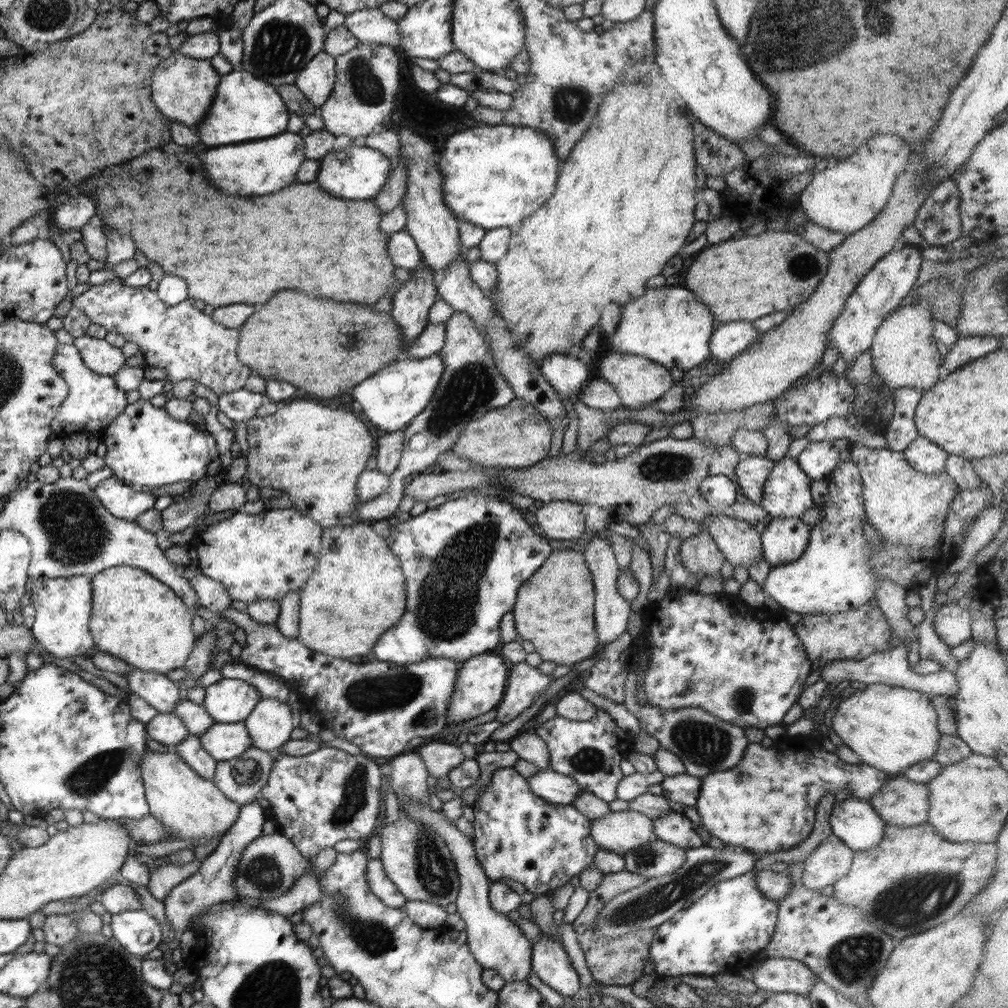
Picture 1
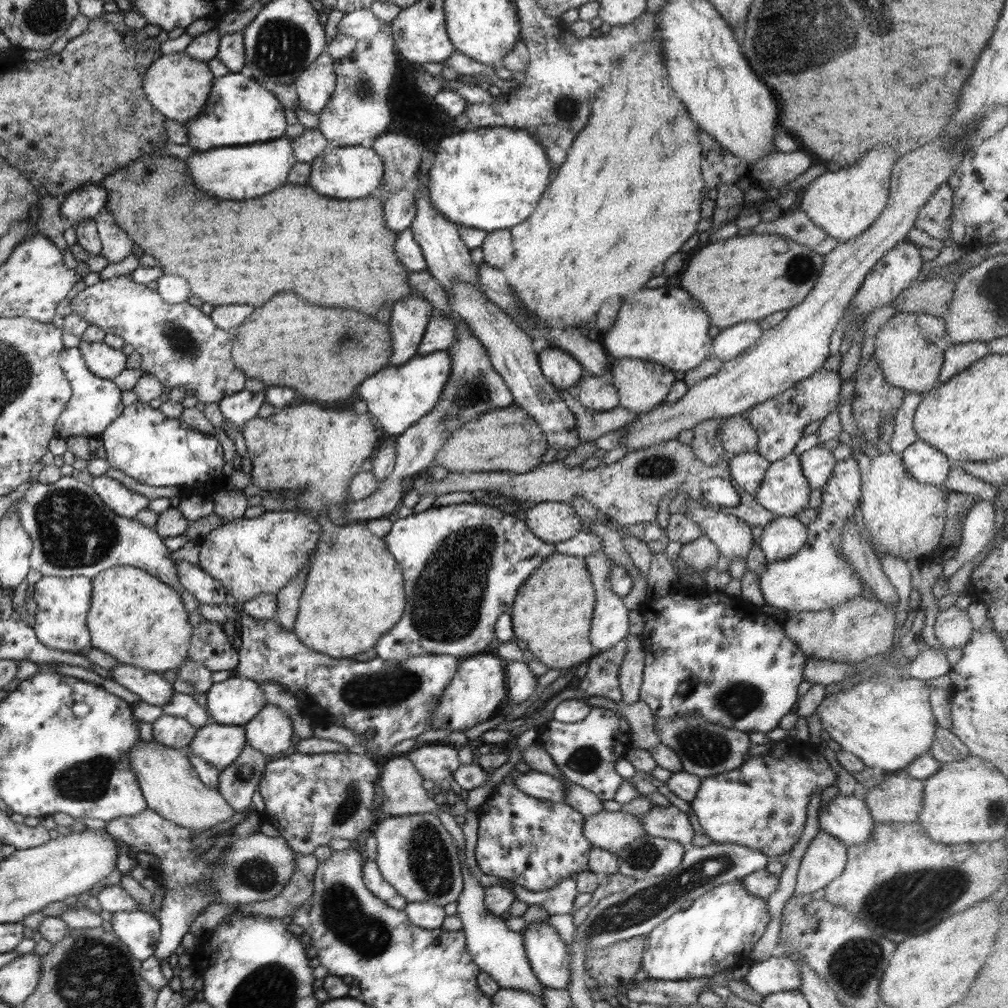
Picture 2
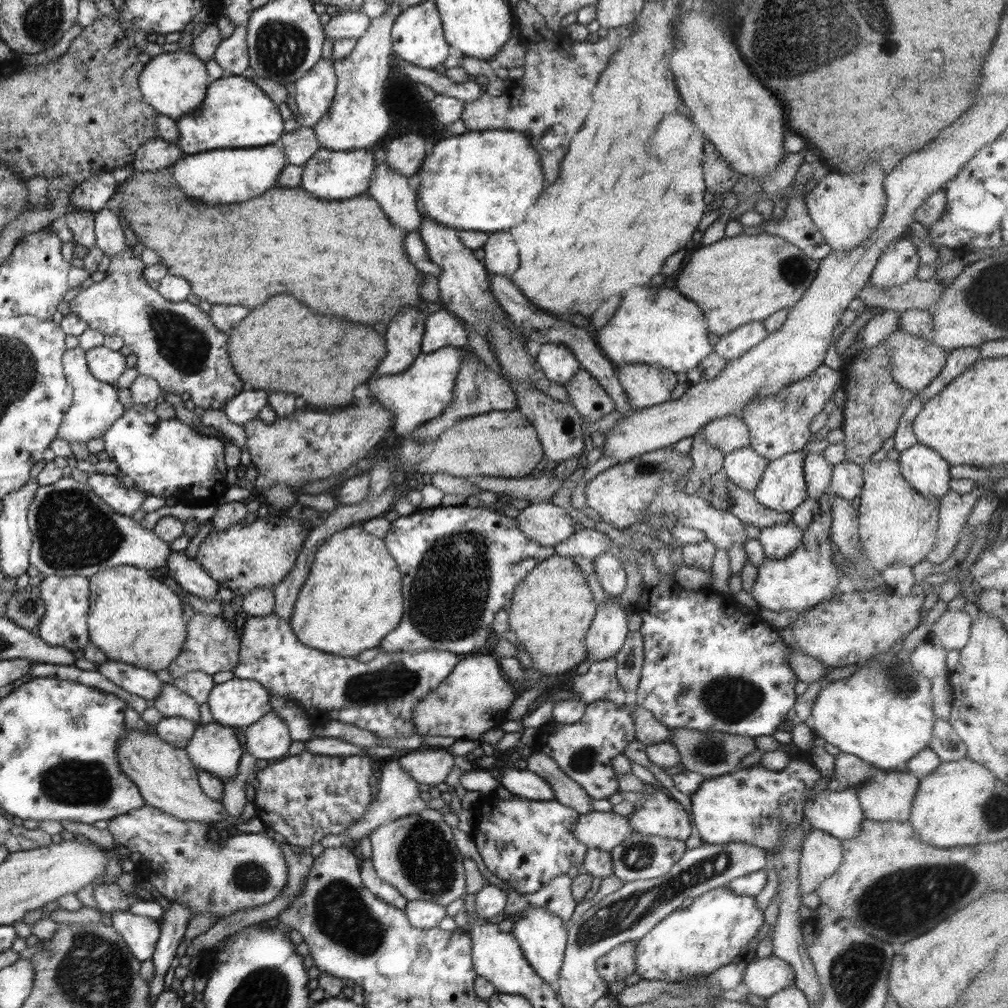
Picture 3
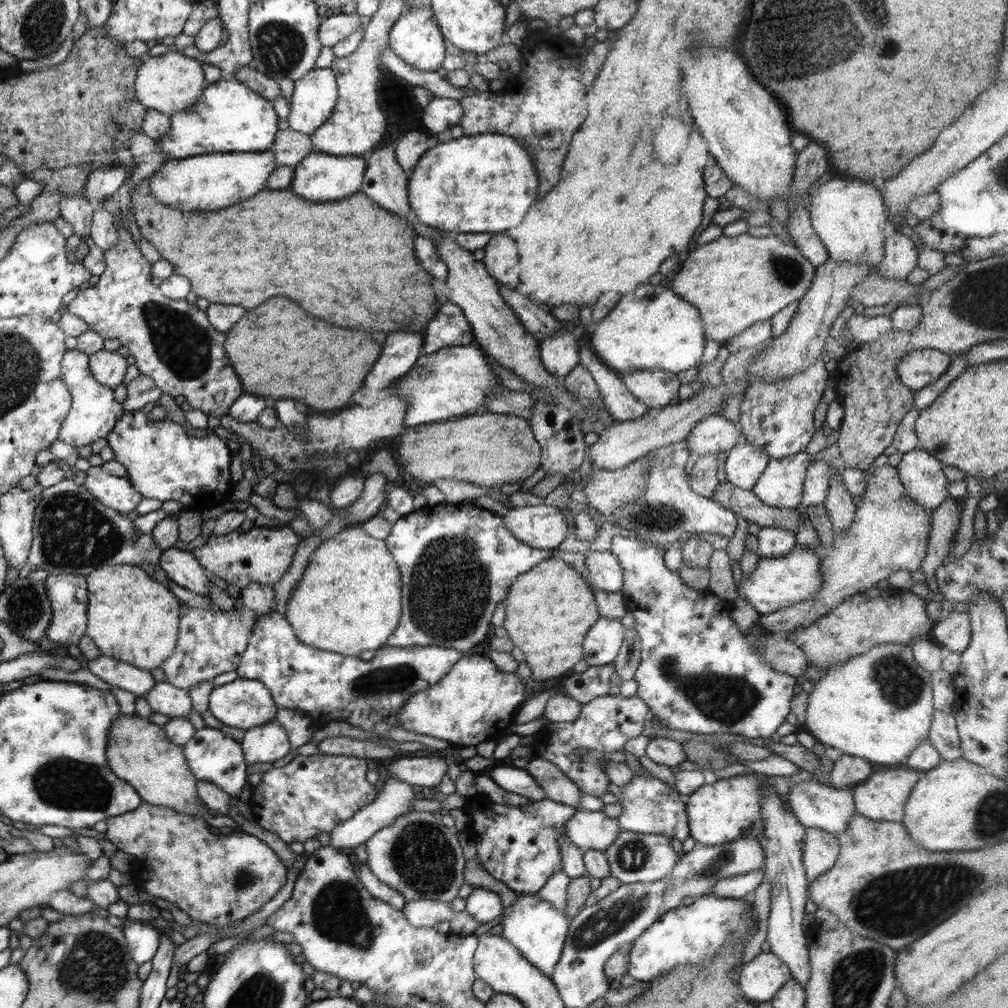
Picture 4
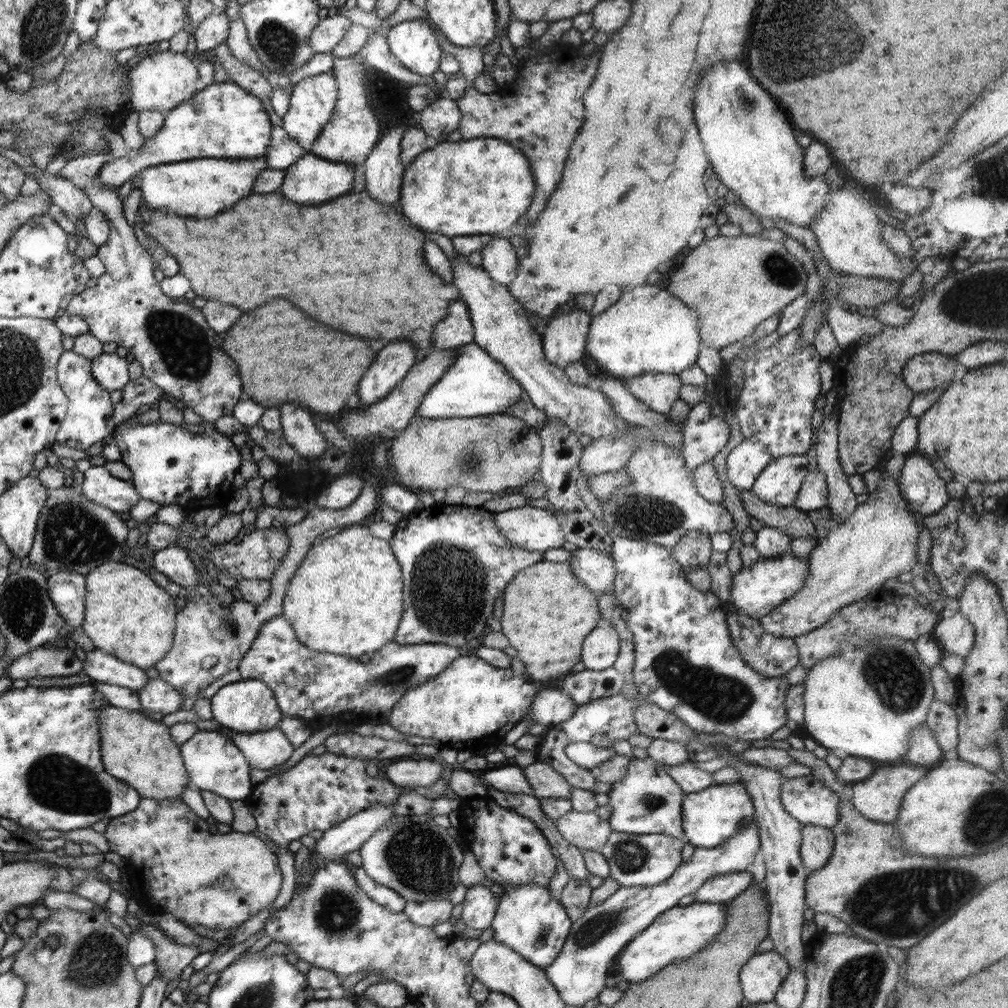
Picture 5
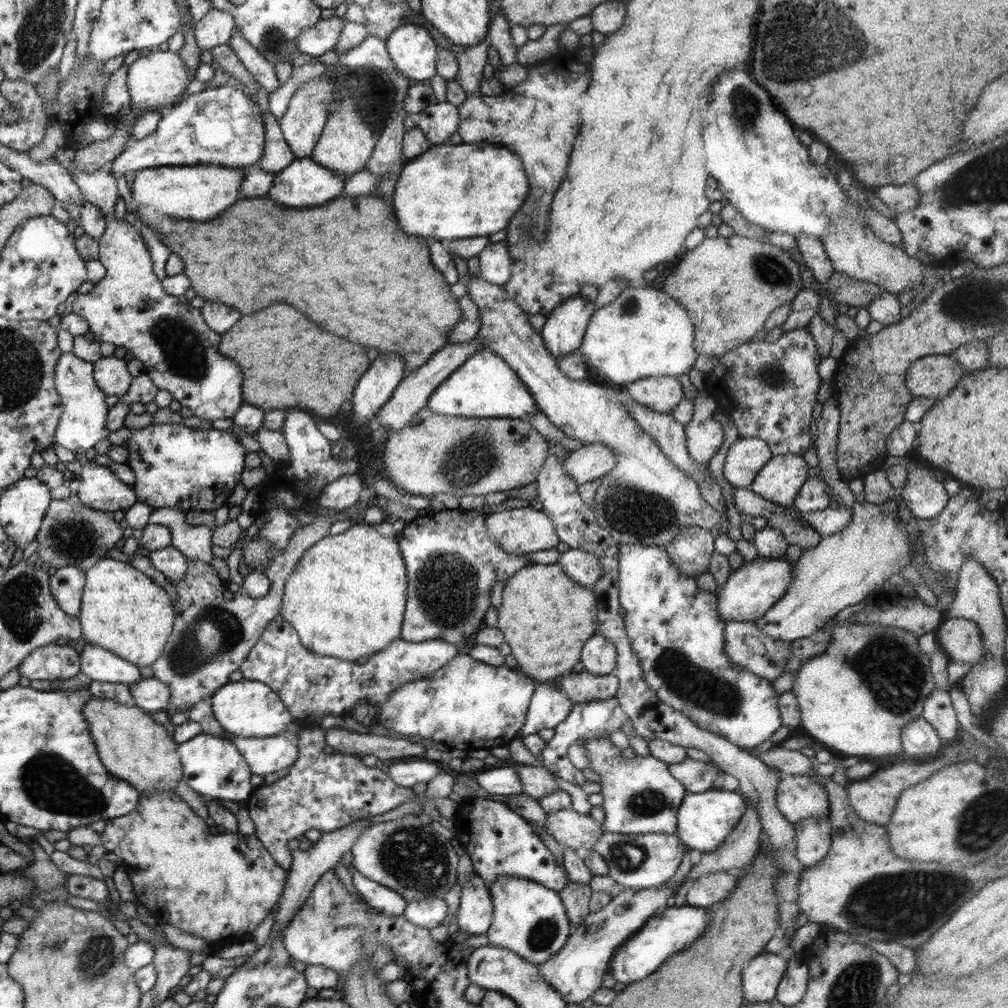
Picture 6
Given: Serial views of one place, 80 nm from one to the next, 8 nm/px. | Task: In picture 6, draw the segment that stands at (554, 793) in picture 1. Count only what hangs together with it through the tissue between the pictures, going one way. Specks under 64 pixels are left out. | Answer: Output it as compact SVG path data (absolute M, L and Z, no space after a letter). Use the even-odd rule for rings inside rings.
M487 767L479 772L475 778L478 784L492 794L522 794L522 781L515 768Z

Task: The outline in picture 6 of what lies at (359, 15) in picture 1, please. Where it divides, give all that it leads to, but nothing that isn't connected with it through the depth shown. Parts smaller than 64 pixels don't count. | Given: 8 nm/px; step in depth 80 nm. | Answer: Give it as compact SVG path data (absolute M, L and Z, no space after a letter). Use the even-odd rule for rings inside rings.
M336 15L320 19L314 26L300 33L295 45L302 54L320 58L325 52L335 48L344 23L345 19Z

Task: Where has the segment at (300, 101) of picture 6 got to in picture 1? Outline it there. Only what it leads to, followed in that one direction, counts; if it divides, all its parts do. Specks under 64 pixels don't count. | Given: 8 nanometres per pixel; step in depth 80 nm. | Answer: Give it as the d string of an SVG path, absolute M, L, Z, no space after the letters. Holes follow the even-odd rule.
M324 51L319 53L306 64L294 82L316 108L328 100L337 79L334 56Z

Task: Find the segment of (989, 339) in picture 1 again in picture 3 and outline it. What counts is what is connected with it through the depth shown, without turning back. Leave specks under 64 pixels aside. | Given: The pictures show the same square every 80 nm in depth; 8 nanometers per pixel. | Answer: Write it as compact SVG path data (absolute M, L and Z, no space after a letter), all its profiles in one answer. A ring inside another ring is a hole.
M964 347L947 353L947 359L941 373L924 389L916 394L922 402L930 400L932 395L941 391L951 380L960 376L969 366L981 358L980 347Z

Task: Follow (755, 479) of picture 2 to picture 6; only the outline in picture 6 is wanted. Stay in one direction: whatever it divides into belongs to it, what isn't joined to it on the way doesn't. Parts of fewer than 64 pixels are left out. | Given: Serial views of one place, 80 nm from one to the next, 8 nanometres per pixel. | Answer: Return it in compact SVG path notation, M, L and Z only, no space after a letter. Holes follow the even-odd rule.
M740 437L726 453L724 478L733 486L749 488L772 457L770 447L761 439Z

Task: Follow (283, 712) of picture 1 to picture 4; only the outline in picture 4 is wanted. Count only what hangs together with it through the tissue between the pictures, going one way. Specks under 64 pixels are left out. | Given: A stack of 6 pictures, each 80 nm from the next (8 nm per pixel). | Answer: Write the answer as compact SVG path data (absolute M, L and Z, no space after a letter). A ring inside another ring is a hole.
M276 720L248 729L241 743L245 760L250 764L271 762L284 758L290 752L286 729Z

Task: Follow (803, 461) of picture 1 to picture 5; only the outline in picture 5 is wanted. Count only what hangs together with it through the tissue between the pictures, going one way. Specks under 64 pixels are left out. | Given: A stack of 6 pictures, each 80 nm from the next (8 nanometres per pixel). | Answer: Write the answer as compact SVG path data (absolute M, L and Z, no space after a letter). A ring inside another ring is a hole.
M820 469L812 470L801 484L795 507L804 512L818 510L827 506L827 500L828 489L824 472L820 472Z

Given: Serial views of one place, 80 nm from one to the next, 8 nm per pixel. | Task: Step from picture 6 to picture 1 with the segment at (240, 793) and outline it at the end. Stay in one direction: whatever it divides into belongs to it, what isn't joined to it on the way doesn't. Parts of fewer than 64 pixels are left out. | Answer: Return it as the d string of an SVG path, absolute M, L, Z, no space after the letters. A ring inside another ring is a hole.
M215 722L199 739L217 762L237 759L253 746L252 736L243 722Z

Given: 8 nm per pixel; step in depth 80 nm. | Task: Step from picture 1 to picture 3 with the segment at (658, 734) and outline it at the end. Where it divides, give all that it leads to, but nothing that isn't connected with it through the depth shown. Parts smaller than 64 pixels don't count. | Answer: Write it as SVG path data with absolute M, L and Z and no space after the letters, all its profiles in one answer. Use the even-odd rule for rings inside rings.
M629 631L625 643L616 653L617 680L628 692L637 690L640 673L644 664L643 636L637 631ZM671 727L671 742L677 749L681 763L686 771L697 772L705 778L716 778L726 773L738 770L742 758L757 749L753 737L737 735L722 731L704 731L688 727Z

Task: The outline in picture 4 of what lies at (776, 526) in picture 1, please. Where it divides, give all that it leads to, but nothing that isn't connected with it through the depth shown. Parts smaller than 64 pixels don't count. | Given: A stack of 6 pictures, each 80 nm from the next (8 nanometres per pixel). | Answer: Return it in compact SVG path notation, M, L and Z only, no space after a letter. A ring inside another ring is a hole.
M761 527L759 531L757 540L761 557L780 558L796 547L796 534L791 530Z

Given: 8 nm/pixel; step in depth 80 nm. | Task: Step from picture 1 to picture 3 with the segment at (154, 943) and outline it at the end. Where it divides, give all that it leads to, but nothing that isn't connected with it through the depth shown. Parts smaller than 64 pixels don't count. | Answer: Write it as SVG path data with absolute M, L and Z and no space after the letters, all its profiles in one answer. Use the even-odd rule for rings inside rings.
M114 911L111 924L137 960L143 963L152 959L161 931L159 920L136 916L129 911Z

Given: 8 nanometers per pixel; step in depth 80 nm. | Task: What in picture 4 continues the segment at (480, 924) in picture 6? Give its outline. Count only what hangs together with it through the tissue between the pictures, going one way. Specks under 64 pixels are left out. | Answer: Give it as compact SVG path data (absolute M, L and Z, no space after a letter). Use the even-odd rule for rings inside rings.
M482 886L474 888L472 894L465 899L466 911L481 924L486 924L498 918L505 908L496 892Z

